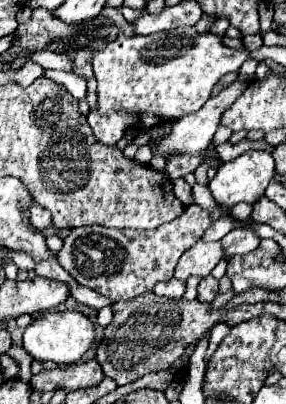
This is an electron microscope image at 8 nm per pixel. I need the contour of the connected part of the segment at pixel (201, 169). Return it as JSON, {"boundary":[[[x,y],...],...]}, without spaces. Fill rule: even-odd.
{"boundary":[[[214,160],[214,162],[202,162],[202,164],[194,170],[196,182],[200,182],[200,184],[208,184],[208,180],[206,180],[206,170],[208,170],[208,168],[218,168],[218,166],[220,166],[220,160]]]}

